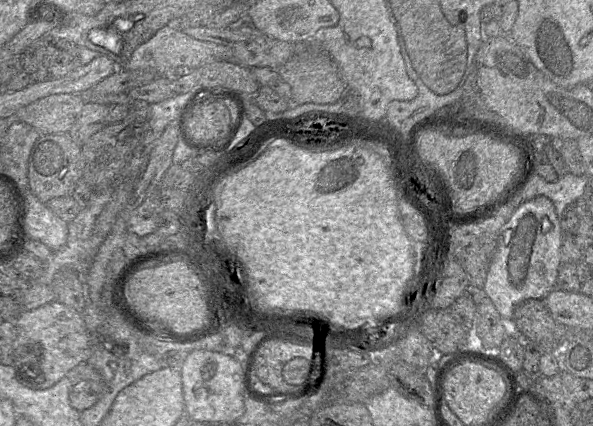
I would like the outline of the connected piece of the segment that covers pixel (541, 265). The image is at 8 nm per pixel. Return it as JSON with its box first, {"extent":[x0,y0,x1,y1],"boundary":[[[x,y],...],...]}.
{"extent":[483,196,563,325],"boundary":[[[546,196],[521,203],[499,231],[483,290],[509,325],[518,304],[527,299],[544,299],[555,288],[563,240],[559,217],[552,201]]]}

